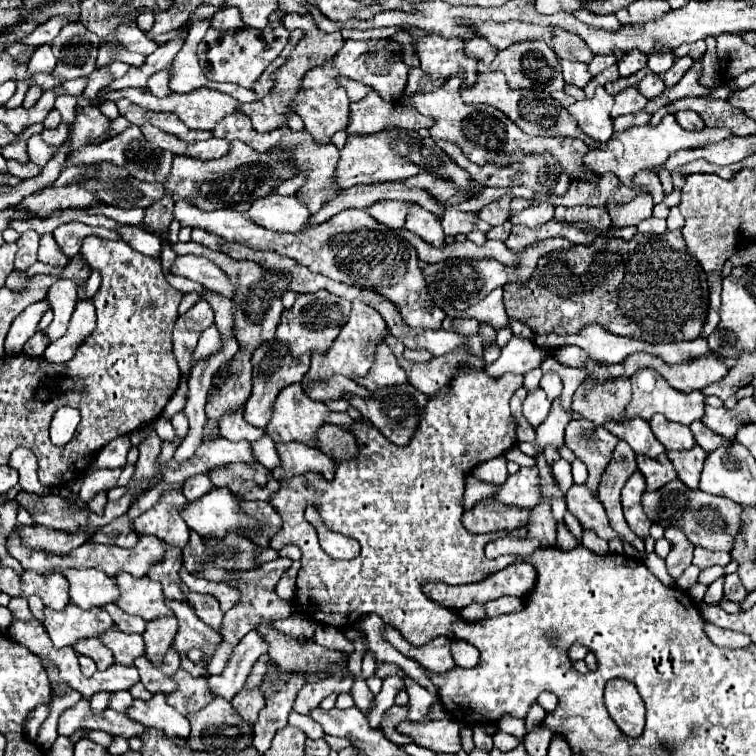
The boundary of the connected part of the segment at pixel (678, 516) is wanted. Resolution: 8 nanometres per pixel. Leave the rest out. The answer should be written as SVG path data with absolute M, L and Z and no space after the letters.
M672 480L664 488L656 492L646 492L642 498L644 510L648 518L654 522L650 528L650 536L655 540L666 540L664 528L668 526L678 526L684 530L684 534L690 538L692 544L698 544L708 550L726 550L734 548L734 538L740 532L742 526L742 506L732 502L730 498L724 496L712 496L702 490L692 490L682 484L682 480Z

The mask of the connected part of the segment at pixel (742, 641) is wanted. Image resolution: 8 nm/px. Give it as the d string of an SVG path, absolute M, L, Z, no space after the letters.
M710 622L704 624L704 632L706 636L716 644L716 646L724 646L724 648L736 648L736 646L748 646L752 640L750 636L742 634L742 632L732 632L732 630L722 630Z

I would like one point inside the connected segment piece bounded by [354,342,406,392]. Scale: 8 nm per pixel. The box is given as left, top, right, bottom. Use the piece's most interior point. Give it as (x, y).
(385, 372)

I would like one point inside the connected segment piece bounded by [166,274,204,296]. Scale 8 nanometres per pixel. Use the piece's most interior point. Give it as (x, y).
(179, 283)

